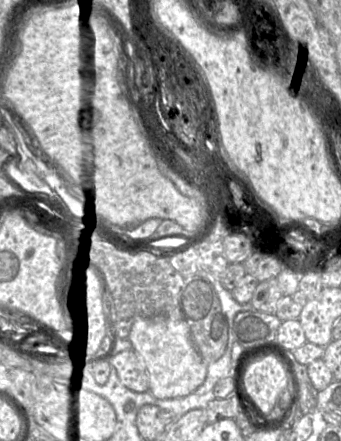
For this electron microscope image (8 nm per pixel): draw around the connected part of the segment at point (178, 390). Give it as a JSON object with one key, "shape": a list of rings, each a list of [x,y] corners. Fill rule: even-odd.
{"shape":[[[166,317],[136,319],[129,337],[133,350],[143,359],[149,378],[149,391],[157,399],[185,397],[205,381],[207,363],[196,349],[188,324]]]}

